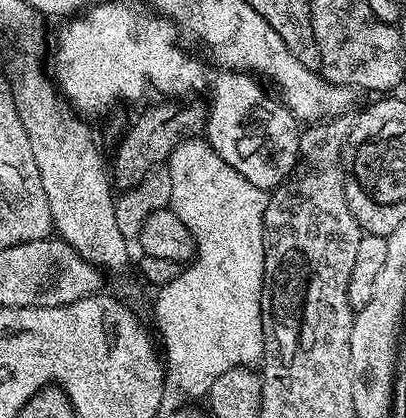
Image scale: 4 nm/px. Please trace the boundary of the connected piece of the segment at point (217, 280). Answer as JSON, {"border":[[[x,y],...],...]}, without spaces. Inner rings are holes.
{"border":[[[200,137],[177,145],[166,166],[172,186],[171,210],[176,212],[182,225],[190,229],[196,242],[196,254],[190,265],[155,292],[156,323],[164,338],[162,355],[171,382],[173,379],[188,395],[195,391],[207,393],[222,373],[230,373],[235,367],[259,364],[264,358],[260,304],[264,272],[260,268],[264,266],[264,214],[269,192],[258,185],[250,185],[242,173],[226,165],[220,154]]]}

